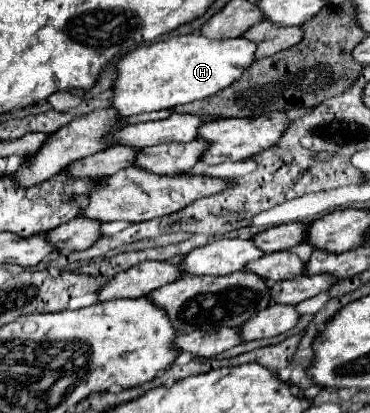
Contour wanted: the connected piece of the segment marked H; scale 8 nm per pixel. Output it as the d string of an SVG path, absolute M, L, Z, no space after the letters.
M199 33L169 37L151 45L137 47L117 61L117 79L113 83L111 107L121 117L171 109L175 105L205 99L233 81L255 61L257 43L243 37L237 39L207 39Z

